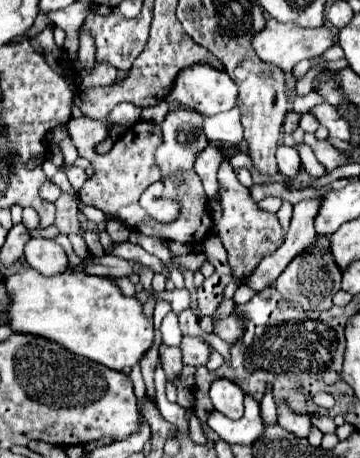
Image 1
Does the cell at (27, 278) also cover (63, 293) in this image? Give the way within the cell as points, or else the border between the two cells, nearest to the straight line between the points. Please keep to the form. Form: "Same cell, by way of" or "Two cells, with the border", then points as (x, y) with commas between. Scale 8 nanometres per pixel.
Same cell, by way of (45, 285)

